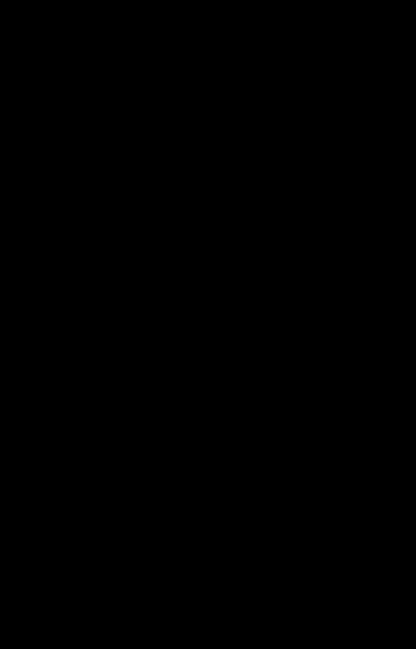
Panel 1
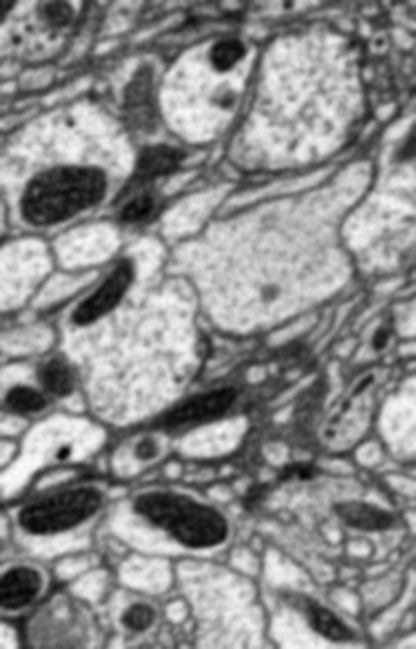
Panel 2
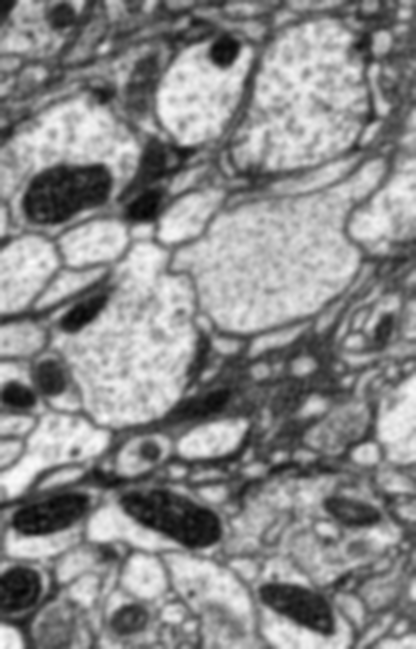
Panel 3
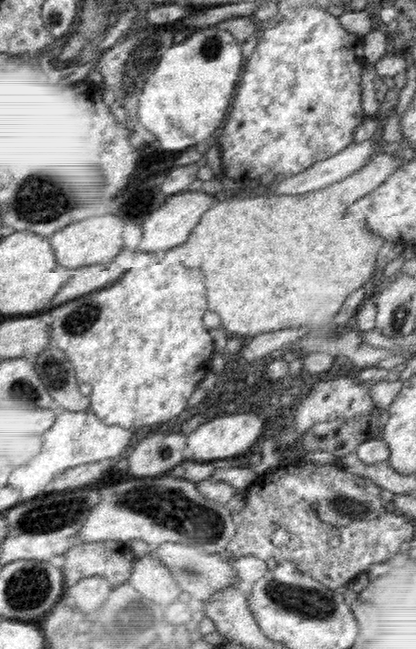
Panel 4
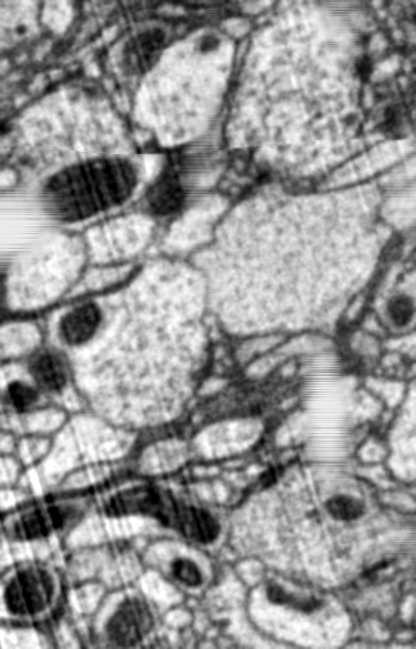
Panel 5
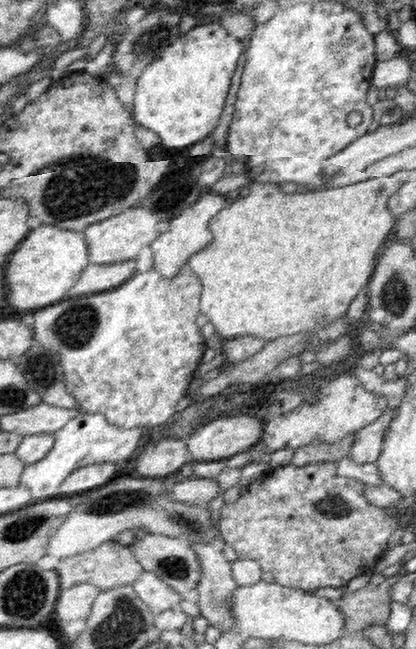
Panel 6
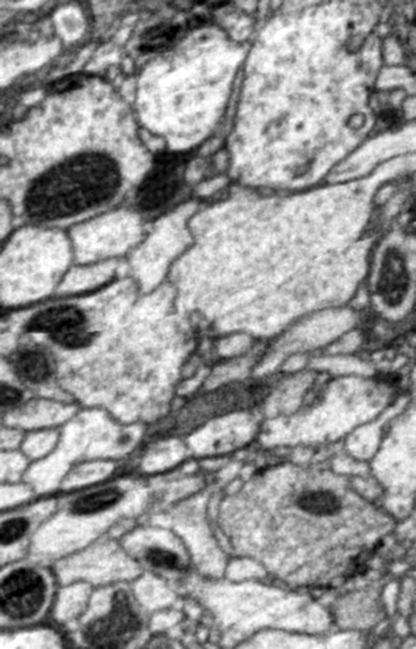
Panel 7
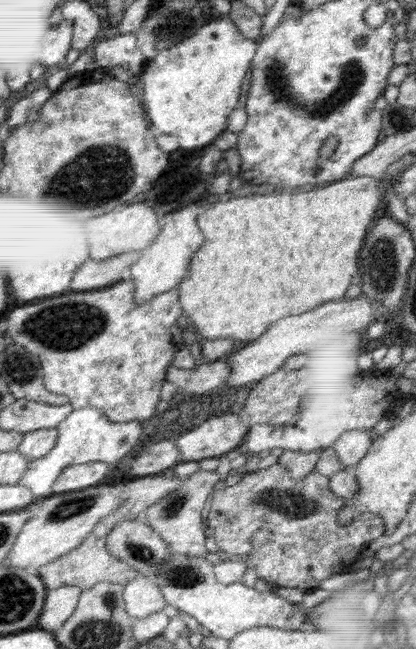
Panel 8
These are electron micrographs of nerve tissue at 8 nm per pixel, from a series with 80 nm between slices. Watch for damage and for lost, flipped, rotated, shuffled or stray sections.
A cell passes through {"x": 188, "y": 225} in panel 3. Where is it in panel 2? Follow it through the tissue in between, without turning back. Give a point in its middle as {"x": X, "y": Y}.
{"x": 186, "y": 216}

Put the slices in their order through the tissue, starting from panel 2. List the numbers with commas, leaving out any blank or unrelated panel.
2, 3, 4, 5, 6, 7, 8

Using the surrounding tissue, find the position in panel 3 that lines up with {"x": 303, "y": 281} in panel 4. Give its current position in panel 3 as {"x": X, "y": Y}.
{"x": 292, "y": 282}

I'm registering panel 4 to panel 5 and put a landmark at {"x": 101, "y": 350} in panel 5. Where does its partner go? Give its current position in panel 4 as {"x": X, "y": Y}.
{"x": 97, "y": 349}

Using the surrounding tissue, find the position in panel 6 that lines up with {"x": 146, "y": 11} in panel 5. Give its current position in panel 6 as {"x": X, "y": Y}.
{"x": 150, "y": 11}

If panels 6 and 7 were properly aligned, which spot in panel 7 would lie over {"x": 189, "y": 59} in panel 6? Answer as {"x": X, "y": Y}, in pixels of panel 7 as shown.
{"x": 190, "y": 62}

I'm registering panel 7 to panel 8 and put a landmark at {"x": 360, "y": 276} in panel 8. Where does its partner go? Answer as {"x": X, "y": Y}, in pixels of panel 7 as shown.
{"x": 370, "y": 273}

